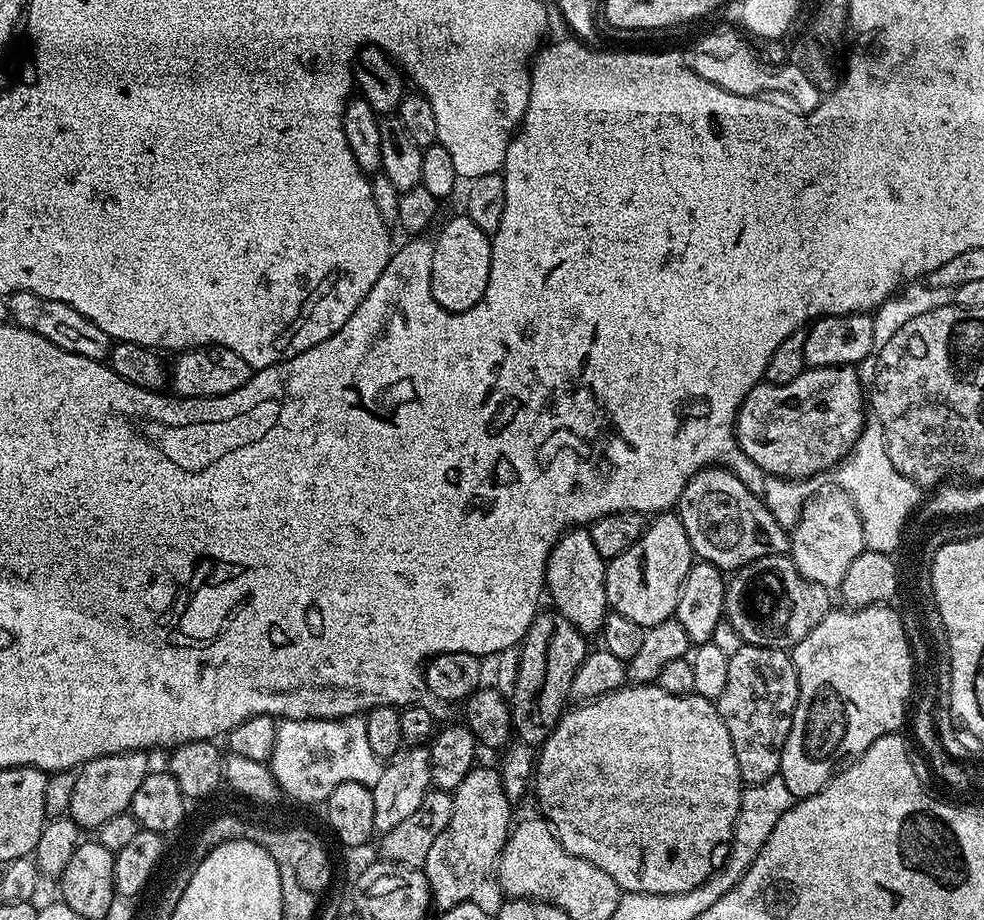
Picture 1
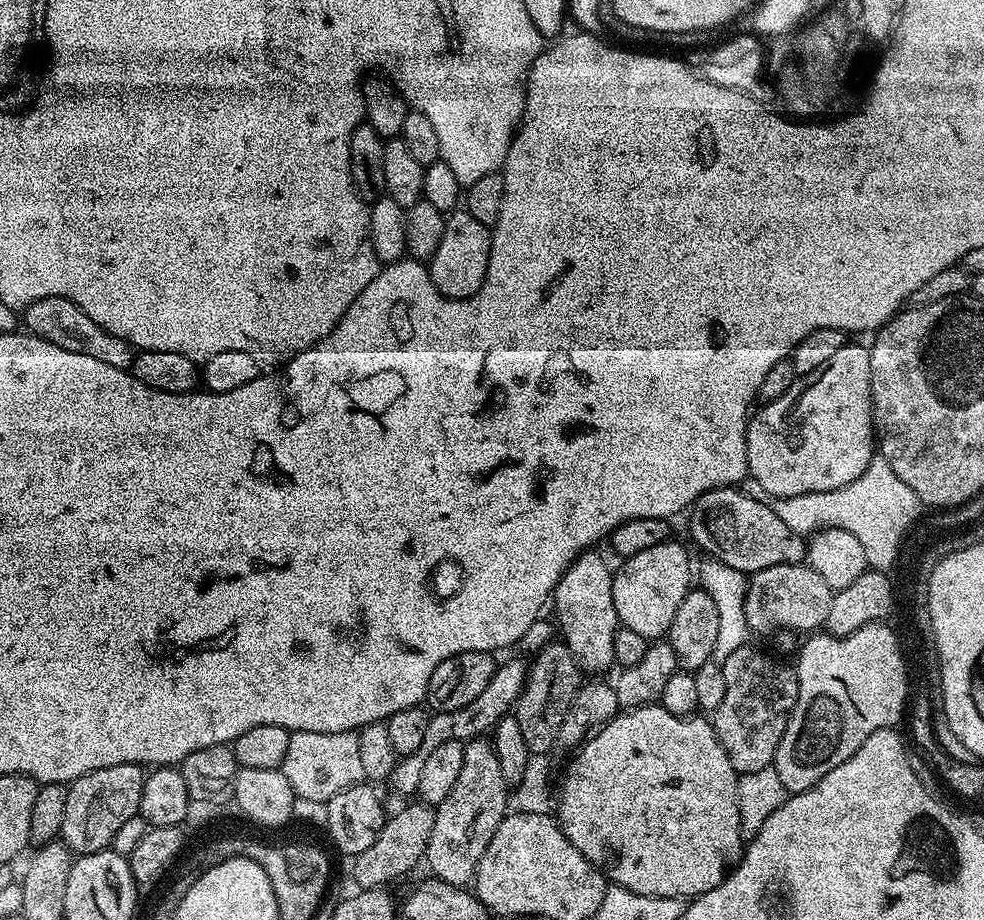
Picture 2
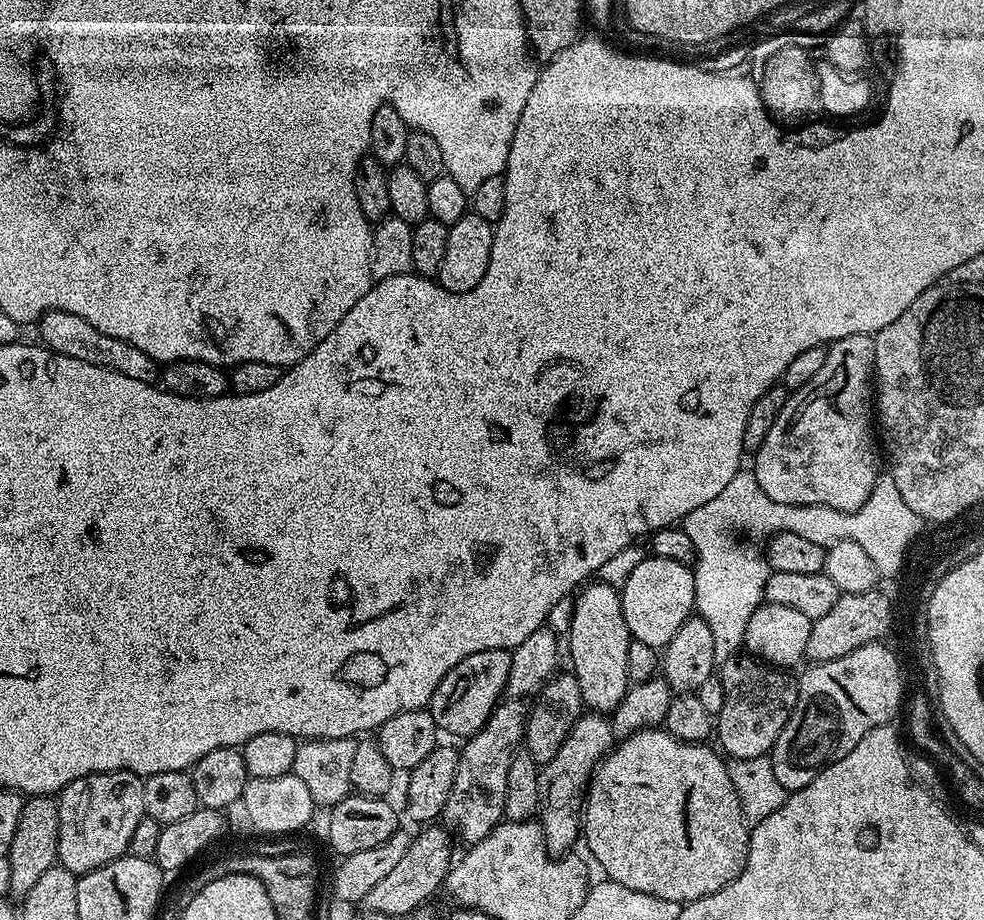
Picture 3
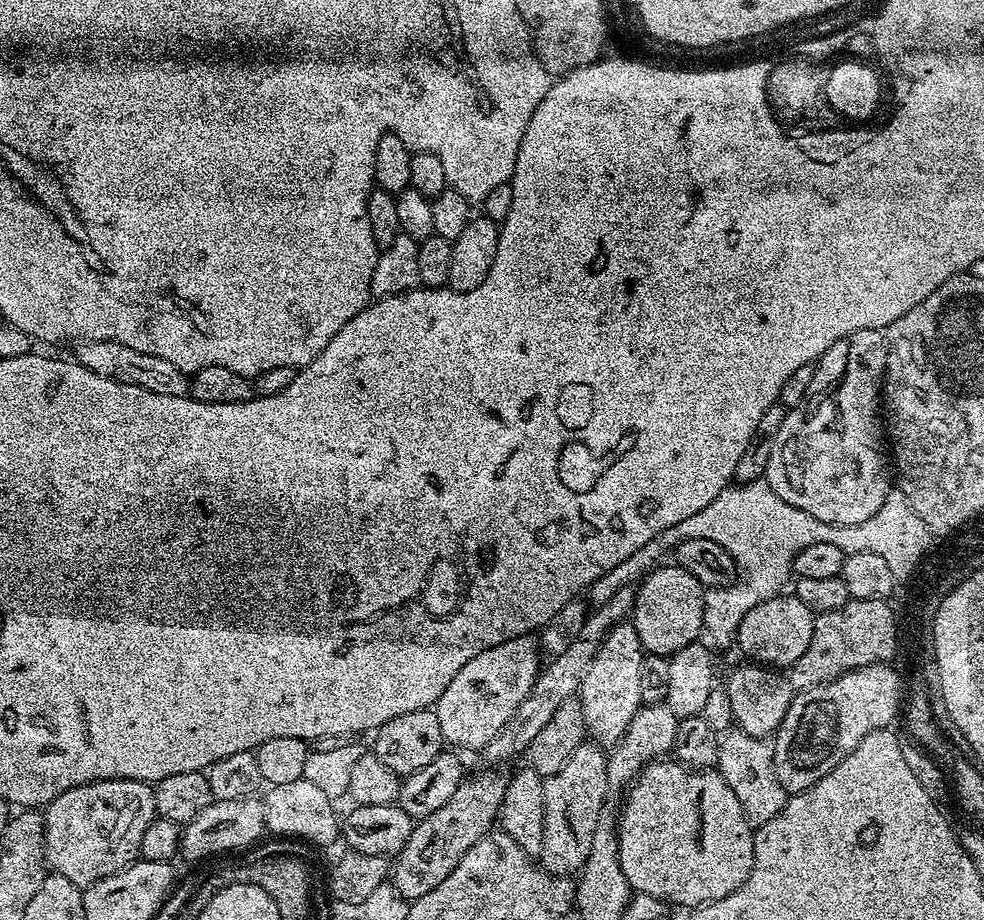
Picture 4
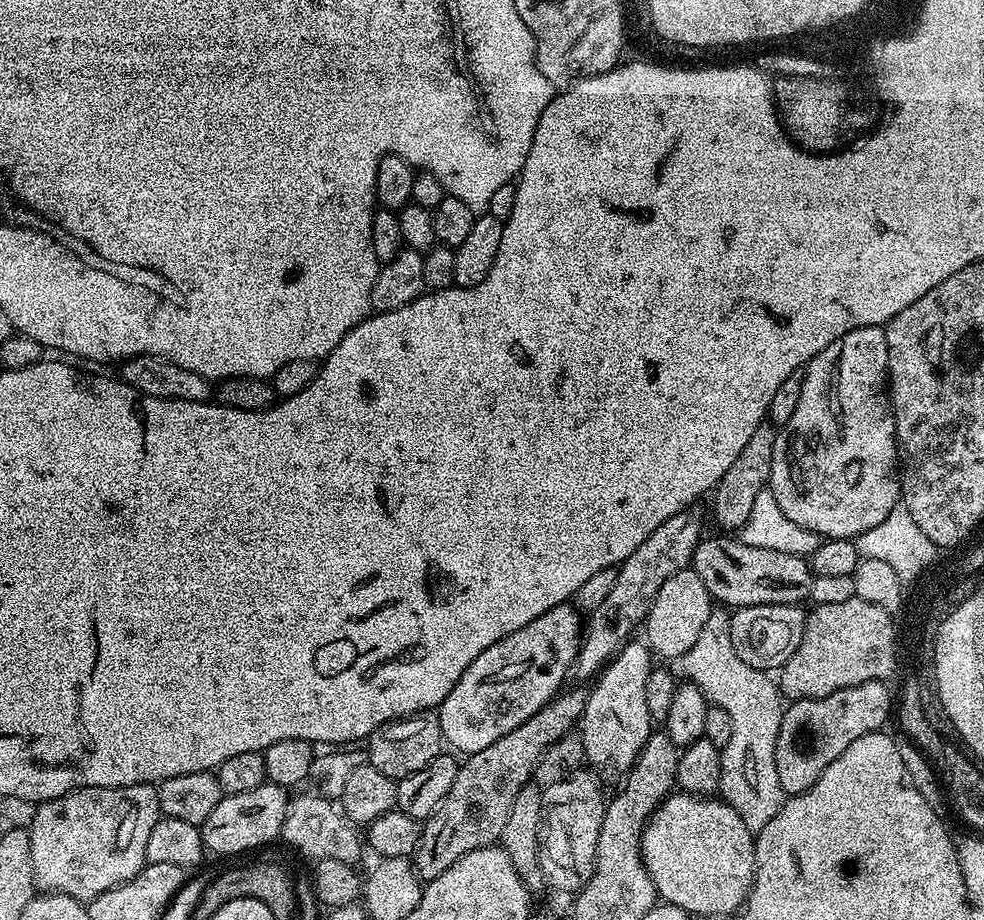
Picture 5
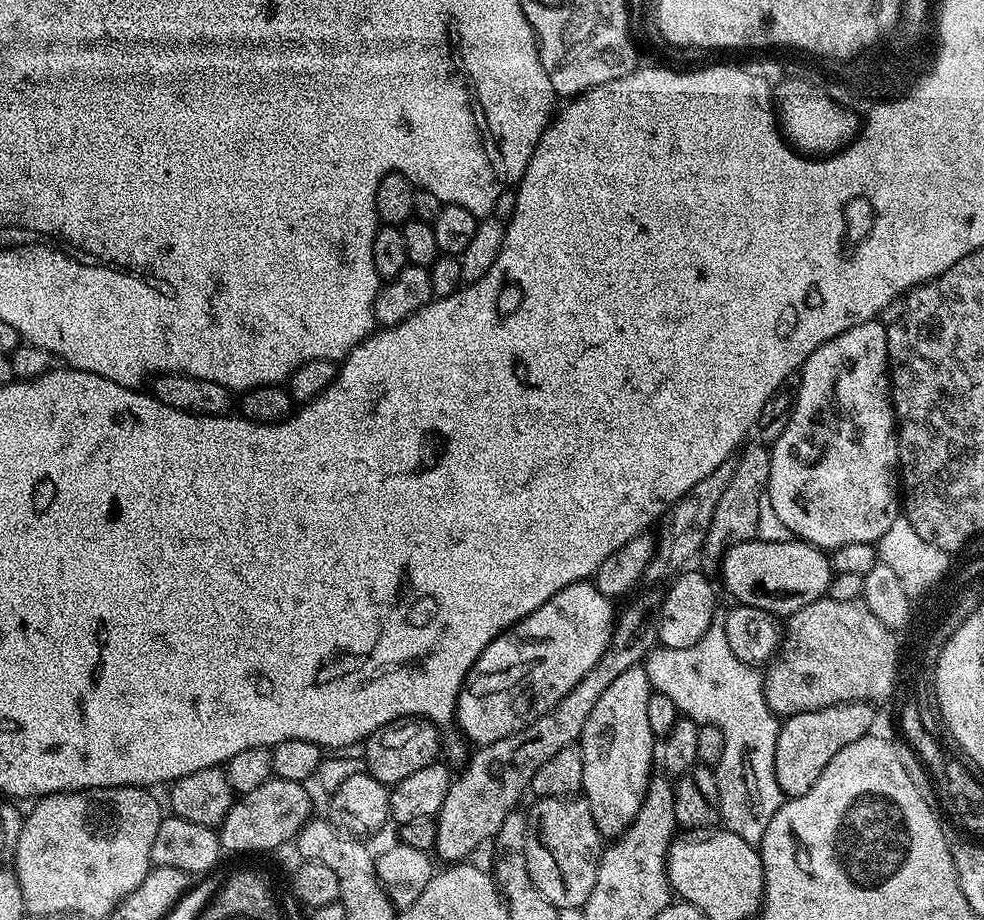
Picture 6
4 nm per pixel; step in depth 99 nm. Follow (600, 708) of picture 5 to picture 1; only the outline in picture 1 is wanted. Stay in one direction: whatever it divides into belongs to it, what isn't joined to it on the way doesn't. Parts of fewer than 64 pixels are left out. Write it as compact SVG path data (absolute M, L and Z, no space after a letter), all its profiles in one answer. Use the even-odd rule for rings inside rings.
M577 526L565 532L560 541L552 547L550 558L546 562L544 583L547 599L552 599L551 607L585 634L599 633L604 626L604 617L610 611L604 581L605 567L606 562L598 554L588 528L584 526Z

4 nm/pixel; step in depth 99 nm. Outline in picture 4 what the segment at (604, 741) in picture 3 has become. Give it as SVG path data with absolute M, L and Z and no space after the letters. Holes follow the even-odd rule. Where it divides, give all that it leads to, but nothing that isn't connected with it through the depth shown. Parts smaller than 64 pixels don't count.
M585 742L570 754L570 758L558 774L544 781L544 845L539 859L543 867L554 876L571 877L584 867L590 854L590 842L596 833L600 813L605 811L604 795L609 795L605 749L595 742Z

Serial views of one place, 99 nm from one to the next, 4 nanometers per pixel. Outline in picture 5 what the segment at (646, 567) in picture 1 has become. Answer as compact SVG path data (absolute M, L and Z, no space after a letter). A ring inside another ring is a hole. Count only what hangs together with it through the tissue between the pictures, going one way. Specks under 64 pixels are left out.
M691 567L684 568L674 578L669 578L658 590L654 602L648 611L648 618L642 625L642 632L645 632L646 643L657 657L665 656L666 659L675 661L694 642L698 642L698 634L702 634L702 626L706 626L706 618L710 618L714 601L711 594L706 590L706 582L698 578Z

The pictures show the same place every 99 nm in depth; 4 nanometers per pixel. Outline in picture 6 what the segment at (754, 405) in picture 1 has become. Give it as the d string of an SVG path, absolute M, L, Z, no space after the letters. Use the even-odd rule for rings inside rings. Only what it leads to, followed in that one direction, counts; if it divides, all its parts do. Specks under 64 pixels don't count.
M879 319L868 320L864 324L854 326L838 338L830 338L822 346L806 358L798 375L800 388L796 391L796 405L791 410L786 430L771 445L772 461L770 462L770 478L766 495L773 503L774 511L781 518L783 525L789 528L791 535L798 540L804 540L815 548L831 550L841 548L850 542L866 542L876 544L882 534L893 531L896 521L902 512L902 481L898 475L900 463L900 445L896 442L896 412L892 409L892 390L890 387L890 369L888 367L888 329Z

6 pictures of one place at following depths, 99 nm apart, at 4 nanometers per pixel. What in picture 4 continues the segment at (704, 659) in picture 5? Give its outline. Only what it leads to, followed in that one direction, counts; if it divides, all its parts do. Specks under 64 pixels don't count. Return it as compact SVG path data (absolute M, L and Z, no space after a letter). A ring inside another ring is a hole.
M739 730L733 731L720 742L719 774L728 783L730 790L734 790L738 802L742 802L742 810L749 824L753 826L770 822L770 818L774 818L774 814L778 814L784 808L786 793L774 774L772 745L771 739L747 736Z

